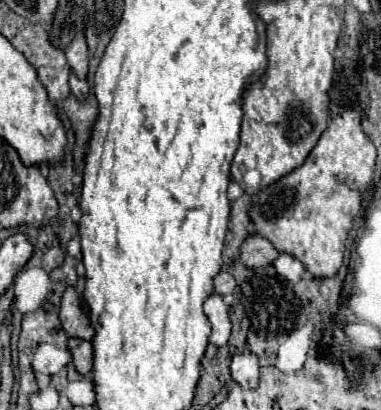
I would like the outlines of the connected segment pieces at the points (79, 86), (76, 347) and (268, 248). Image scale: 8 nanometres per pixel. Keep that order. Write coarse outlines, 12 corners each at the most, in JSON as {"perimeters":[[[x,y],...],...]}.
{"perimeters":[[[75,74],[69,76],[71,92],[79,100],[87,96],[89,86]],[[69,338],[75,370],[89,376],[93,370],[93,344]],[[261,234],[241,246],[241,262],[251,268],[269,266],[279,252]]]}

